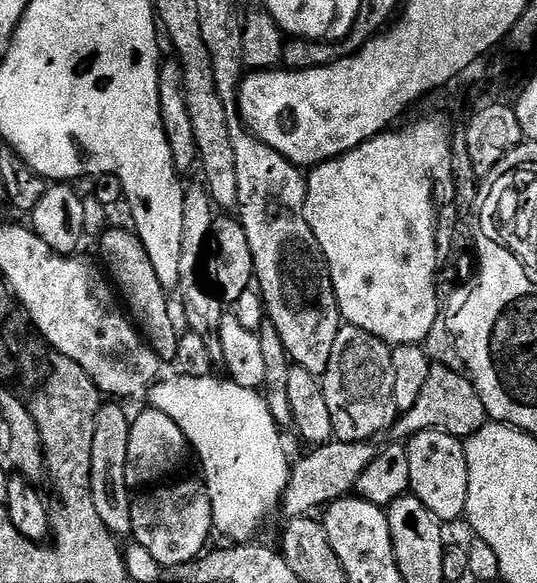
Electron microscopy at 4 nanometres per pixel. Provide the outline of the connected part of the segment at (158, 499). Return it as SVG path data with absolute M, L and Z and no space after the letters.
M196 479L196 481L176 481L173 485L163 485L141 492L144 494L133 500L130 519L132 520L132 537L135 544L146 547L146 551L150 551L150 555L159 565L171 567L193 561L195 557L199 557L201 553L205 552L206 546L209 544L209 542L207 543L208 536L213 536L214 533L212 500L208 494L208 486L200 479Z

